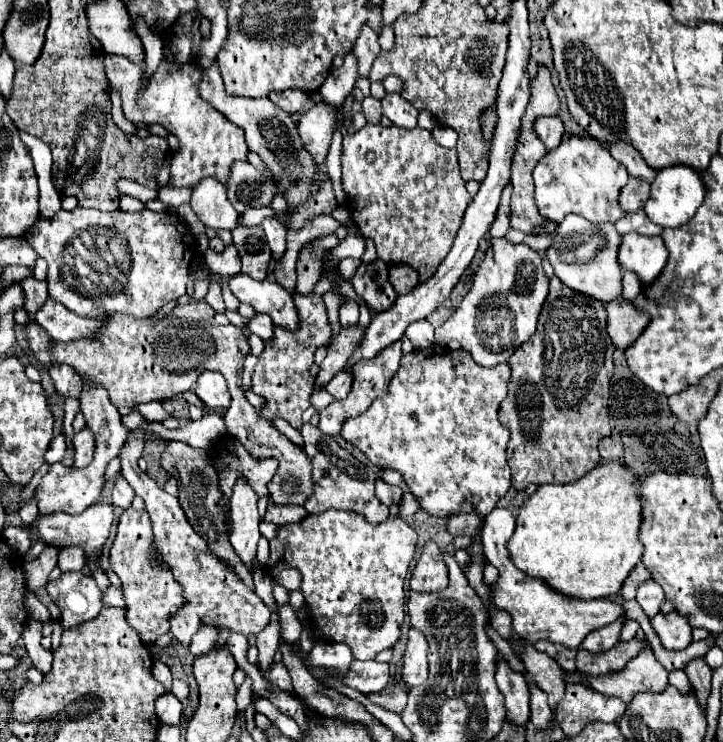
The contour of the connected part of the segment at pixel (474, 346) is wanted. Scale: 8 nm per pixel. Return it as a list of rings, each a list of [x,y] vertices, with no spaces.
[[[491,237],[489,239],[489,249],[485,251],[485,257],[479,265],[479,269],[471,277],[471,289],[467,291],[465,299],[441,327],[435,329],[435,343],[437,345],[447,345],[449,341],[459,341],[465,351],[471,353],[475,363],[483,367],[495,367],[499,363],[507,363],[511,353],[523,343],[529,341],[537,329],[537,317],[541,313],[543,301],[547,297],[549,289],[549,279],[543,273],[541,261],[543,255],[527,247],[525,243],[511,243],[505,237]]]

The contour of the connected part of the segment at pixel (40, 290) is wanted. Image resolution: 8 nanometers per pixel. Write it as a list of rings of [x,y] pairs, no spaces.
[[[31,275],[31,277],[21,279],[21,283],[23,283],[23,293],[27,293],[25,309],[27,309],[29,317],[33,319],[35,311],[37,311],[37,309],[43,305],[43,301],[47,299],[47,283],[45,283],[45,281],[35,279],[33,275]]]

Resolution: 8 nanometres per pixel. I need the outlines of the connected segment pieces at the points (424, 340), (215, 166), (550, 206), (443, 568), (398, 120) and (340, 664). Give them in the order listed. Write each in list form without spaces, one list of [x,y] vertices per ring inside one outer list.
[[[425,319],[417,321],[415,325],[409,325],[405,335],[409,337],[415,349],[427,349],[433,345],[433,327]]]
[[[105,55],[105,71],[113,89],[121,91],[125,117],[137,125],[159,123],[169,133],[179,139],[179,151],[173,153],[170,165],[169,187],[187,187],[193,189],[201,179],[213,177],[221,183],[227,181],[229,167],[235,159],[247,159],[247,143],[245,133],[227,117],[217,113],[207,101],[203,101],[197,93],[197,83],[201,79],[201,67],[197,61],[185,63],[181,67],[161,61],[159,71],[151,77],[147,89],[137,95],[141,87],[145,63],[135,65],[119,55]]]
[[[565,135],[557,149],[541,157],[533,179],[537,207],[545,219],[559,223],[567,213],[575,213],[591,223],[615,223],[627,215],[619,205],[619,191],[627,185],[629,173],[625,165],[613,159],[609,149],[591,135]]]
[[[427,541],[411,577],[411,591],[443,591],[449,583],[447,565],[433,541]]]
[[[387,93],[381,99],[381,107],[383,107],[383,115],[389,117],[393,121],[393,125],[397,127],[417,127],[417,109],[405,101],[399,93]]]
[[[317,643],[311,649],[309,661],[313,665],[325,665],[325,667],[337,669],[339,673],[347,673],[345,669],[351,665],[353,657],[349,647],[343,643]]]

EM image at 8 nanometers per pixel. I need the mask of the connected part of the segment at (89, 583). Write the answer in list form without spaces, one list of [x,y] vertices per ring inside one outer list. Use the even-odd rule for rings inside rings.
[[[81,571],[63,573],[57,581],[47,583],[51,601],[61,609],[62,627],[73,629],[85,621],[91,621],[101,611],[101,589],[93,577],[85,577]]]

